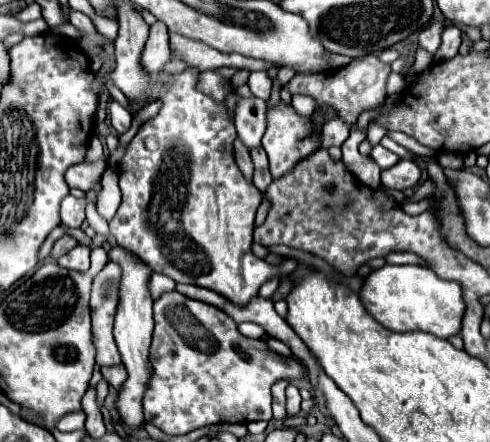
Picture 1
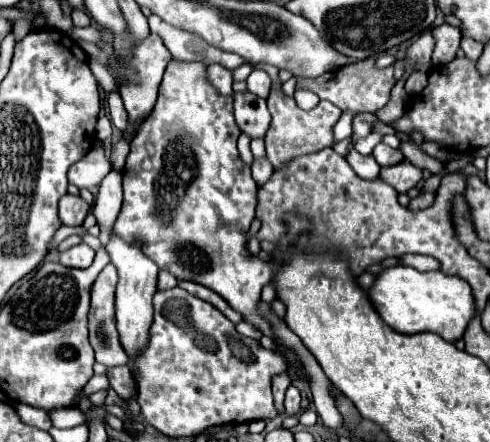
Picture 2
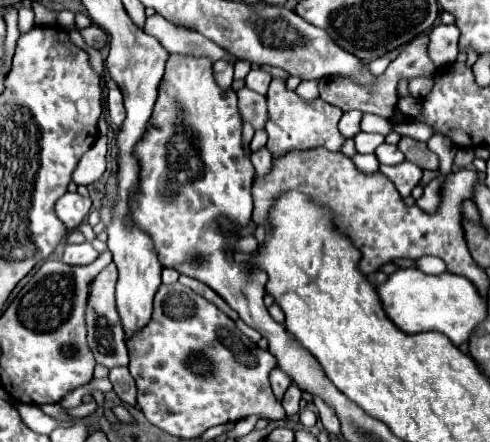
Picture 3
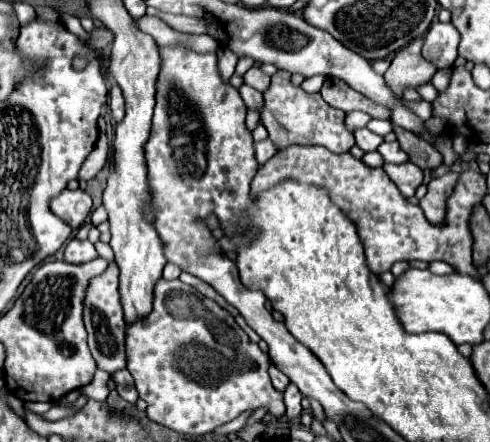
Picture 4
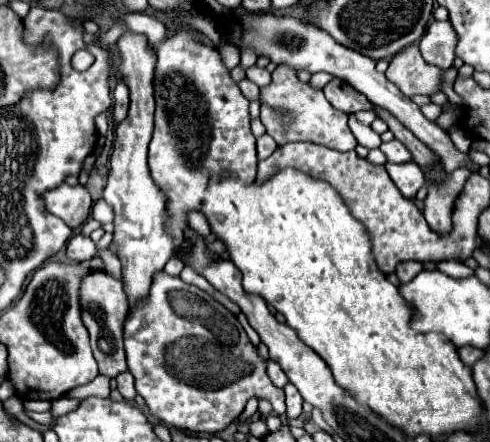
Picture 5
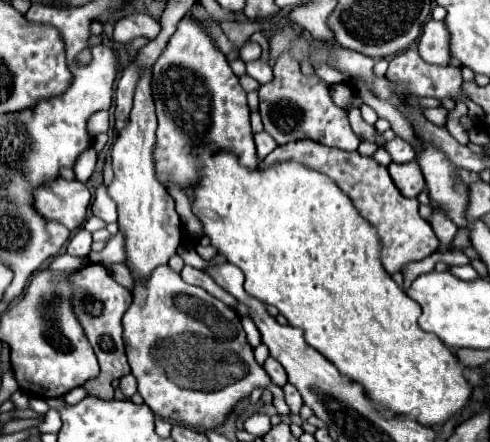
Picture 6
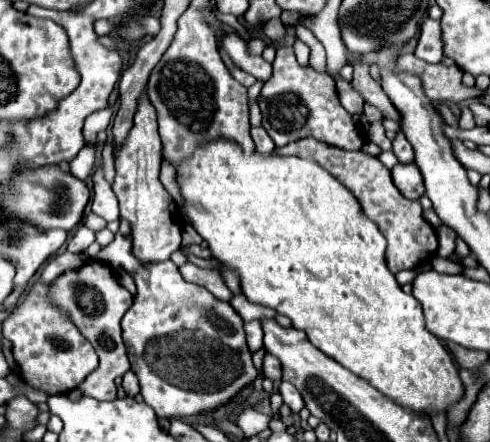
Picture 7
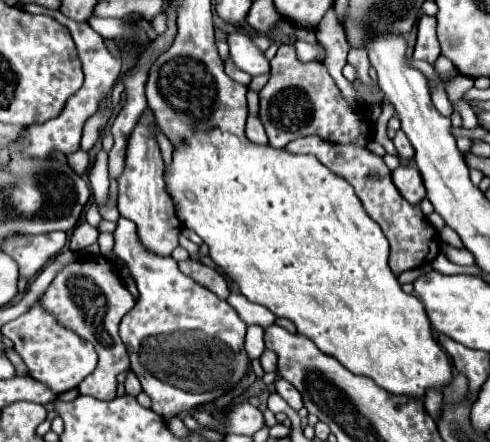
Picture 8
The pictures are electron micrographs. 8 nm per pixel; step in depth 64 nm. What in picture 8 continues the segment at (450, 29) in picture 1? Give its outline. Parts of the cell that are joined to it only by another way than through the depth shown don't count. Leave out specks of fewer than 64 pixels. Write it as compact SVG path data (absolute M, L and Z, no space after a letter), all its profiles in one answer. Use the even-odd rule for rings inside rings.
M422 14L418 20L418 40L414 46L414 60L434 62L440 56L440 46L436 44L436 18Z

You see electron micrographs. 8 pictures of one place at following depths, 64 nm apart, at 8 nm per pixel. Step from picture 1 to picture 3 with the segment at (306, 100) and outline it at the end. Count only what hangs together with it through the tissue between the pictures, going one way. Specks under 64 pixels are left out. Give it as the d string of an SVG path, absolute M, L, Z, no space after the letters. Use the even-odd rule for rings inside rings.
M308 80L308 82L300 82L300 86L296 88L296 92L300 96L304 96L306 100L312 100L318 96L318 80Z

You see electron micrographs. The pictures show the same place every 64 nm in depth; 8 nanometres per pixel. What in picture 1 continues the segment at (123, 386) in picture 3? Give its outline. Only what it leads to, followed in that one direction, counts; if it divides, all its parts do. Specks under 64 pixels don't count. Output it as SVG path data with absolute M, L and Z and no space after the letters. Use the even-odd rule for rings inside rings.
M104 366L104 368L102 368L102 376L104 376L106 382L108 382L110 386L114 386L116 390L120 390L122 384L124 384L124 380L128 378L124 366Z

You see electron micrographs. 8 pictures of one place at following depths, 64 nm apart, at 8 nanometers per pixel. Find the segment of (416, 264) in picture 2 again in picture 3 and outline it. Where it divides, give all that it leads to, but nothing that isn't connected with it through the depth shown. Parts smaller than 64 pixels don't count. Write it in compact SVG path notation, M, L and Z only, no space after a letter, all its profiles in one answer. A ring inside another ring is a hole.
M424 256L424 258L416 260L416 262L418 262L418 268L420 268L422 272L428 272L428 274L442 274L442 272L446 272L446 264L444 264L440 258Z

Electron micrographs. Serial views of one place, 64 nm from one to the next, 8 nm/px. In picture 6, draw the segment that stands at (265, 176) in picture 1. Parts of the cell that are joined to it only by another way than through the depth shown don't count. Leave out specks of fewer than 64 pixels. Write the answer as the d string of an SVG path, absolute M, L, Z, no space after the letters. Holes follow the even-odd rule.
M264 130L254 134L254 142L256 142L256 148L258 148L258 160L264 160L276 148L274 138L270 134L266 134Z

